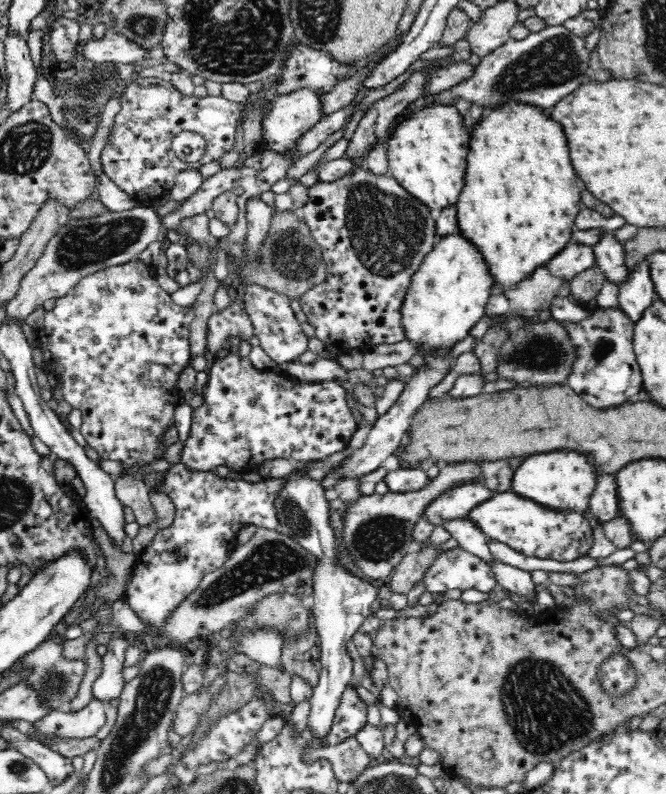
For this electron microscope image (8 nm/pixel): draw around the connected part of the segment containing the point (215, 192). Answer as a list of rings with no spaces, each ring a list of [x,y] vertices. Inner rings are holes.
[[[260,149],[255,155],[246,158],[242,167],[227,167],[226,170],[218,171],[218,174],[214,174],[214,176],[204,179],[202,186],[186,200],[184,204],[180,204],[180,206],[174,208],[170,214],[166,214],[166,216],[161,218],[163,230],[165,232],[169,230],[180,232],[180,228],[186,220],[192,219],[194,216],[205,215],[208,210],[212,209],[214,199],[218,198],[220,194],[230,192],[236,187],[242,187],[245,190],[244,194],[238,196],[236,199],[238,208],[240,208],[237,221],[230,227],[232,233],[219,243],[218,253],[215,256],[217,263],[213,269],[214,276],[221,285],[228,283],[231,275],[227,267],[227,251],[225,249],[227,249],[226,246],[228,242],[240,242],[248,234],[246,204],[250,198],[257,197],[262,194],[262,192],[270,191],[273,184],[276,184],[278,180],[282,180],[282,178],[286,176],[286,170],[289,168],[288,159],[289,156],[280,157],[278,154],[268,152],[265,149]]]

